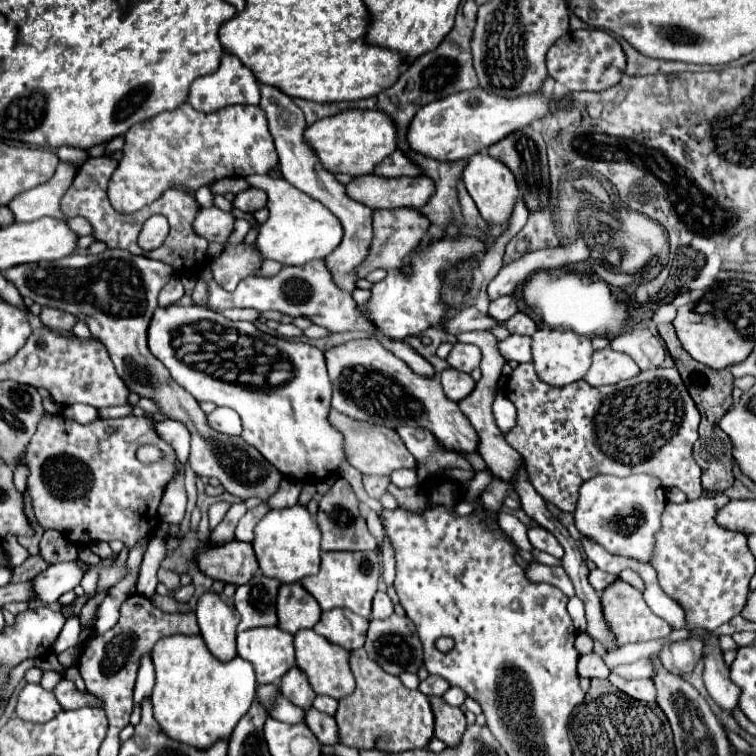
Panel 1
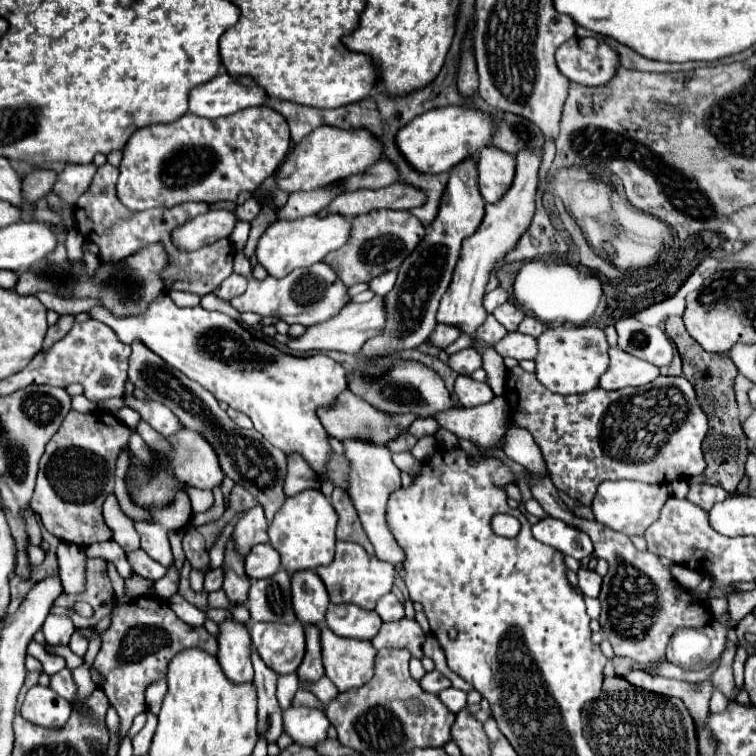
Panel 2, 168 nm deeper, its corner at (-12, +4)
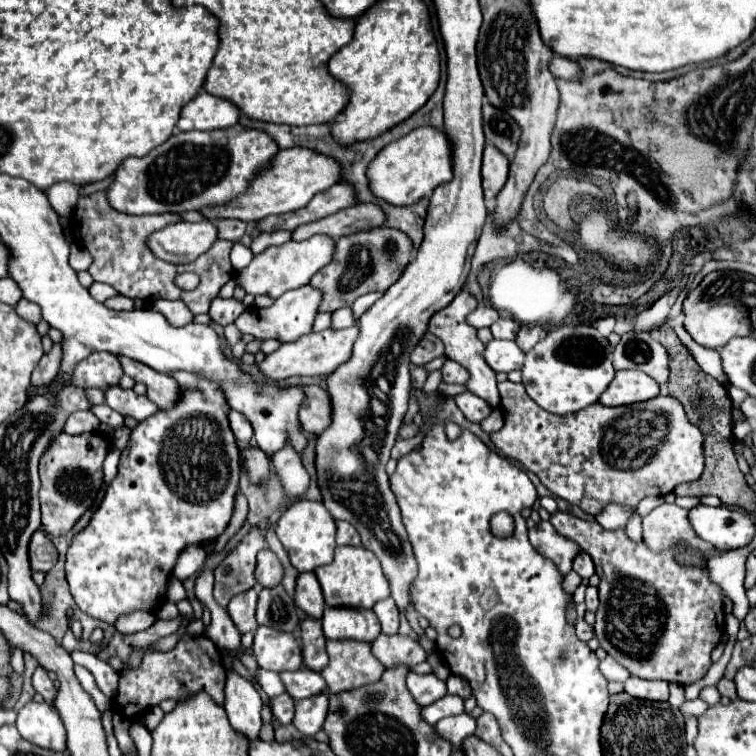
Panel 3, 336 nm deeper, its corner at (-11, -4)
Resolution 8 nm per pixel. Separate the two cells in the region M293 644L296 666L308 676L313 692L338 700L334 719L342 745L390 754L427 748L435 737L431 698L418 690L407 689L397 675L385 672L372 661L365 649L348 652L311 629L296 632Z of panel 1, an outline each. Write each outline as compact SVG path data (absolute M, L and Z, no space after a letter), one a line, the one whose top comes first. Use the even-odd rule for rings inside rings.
M311 629L300 630L293 637L295 647L296 666L308 676L313 692L326 695L336 700L348 697L355 690L355 677L349 664L351 652L338 645L330 643L326 638Z
M363 648L351 651L349 664L355 677L355 690L348 697L338 700L334 719L339 743L354 749L378 750L387 754L427 748L430 739L435 737L431 698L418 690L407 689L397 675L381 669Z

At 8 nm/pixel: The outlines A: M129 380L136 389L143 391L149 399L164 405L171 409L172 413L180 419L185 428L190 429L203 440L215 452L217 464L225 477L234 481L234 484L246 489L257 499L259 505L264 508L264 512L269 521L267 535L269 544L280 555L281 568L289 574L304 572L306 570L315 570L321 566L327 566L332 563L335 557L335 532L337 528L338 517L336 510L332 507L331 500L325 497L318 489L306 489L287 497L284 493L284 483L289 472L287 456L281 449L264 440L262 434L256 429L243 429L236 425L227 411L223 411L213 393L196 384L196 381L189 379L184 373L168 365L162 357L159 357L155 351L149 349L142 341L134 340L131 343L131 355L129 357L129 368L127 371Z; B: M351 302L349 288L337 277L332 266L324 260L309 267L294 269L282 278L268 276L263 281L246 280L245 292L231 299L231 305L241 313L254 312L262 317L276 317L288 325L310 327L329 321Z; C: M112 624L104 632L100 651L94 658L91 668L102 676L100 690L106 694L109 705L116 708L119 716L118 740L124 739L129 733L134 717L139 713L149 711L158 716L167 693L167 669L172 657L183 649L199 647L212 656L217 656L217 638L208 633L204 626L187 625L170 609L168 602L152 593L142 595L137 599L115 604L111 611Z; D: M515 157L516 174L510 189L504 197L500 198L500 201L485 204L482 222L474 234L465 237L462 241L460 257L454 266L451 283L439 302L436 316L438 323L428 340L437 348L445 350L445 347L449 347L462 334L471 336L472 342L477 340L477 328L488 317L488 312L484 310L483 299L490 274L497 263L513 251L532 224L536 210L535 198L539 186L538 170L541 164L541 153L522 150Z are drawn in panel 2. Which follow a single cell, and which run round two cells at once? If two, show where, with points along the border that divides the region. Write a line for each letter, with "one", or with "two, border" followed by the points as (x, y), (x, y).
A: two, border (287, 497), (274, 513), (271, 522)
B: one
C: two, border (166, 678), (154, 680), (144, 690), (144, 703), (147, 710)
D: two, border (438, 323), (455, 324), (463, 333)

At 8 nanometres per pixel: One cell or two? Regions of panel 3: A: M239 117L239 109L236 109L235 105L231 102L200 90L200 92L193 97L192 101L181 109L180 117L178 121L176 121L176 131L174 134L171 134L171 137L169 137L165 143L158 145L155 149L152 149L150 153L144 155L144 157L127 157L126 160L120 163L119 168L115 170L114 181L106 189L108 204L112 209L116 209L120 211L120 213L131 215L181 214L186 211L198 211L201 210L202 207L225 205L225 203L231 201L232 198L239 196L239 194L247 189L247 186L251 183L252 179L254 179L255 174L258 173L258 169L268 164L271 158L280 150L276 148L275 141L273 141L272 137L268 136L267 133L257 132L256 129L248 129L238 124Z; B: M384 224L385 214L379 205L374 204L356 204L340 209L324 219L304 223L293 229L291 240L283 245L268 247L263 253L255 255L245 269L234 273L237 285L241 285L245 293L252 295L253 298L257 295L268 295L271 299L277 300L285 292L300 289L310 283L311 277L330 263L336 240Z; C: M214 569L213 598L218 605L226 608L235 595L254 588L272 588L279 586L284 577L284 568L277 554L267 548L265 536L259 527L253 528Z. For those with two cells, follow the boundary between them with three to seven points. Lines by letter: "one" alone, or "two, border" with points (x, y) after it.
A: two, border (237, 124), (210, 130), (176, 131)
B: two, border (336, 239), (325, 234), (314, 234), (303, 240), (291, 240)
C: two, border (266, 548), (263, 548), (255, 558), (253, 574), (258, 586)

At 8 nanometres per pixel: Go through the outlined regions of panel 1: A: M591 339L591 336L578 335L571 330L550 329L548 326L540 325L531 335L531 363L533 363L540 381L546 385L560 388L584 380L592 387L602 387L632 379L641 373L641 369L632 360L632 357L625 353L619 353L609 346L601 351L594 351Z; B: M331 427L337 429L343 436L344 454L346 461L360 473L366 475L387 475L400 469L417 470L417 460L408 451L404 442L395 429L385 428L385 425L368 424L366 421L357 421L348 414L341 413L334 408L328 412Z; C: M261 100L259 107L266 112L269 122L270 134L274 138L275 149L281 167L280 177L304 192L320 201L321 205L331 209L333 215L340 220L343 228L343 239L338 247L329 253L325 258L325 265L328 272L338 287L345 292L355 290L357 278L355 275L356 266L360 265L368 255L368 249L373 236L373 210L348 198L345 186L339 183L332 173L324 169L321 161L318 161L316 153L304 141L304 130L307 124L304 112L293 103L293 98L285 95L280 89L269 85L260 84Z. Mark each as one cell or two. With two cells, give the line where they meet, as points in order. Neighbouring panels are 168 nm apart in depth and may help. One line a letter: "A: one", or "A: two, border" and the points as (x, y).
A: two, border (594, 351), (591, 362), (582, 377), (583, 379)
B: one
C: one

